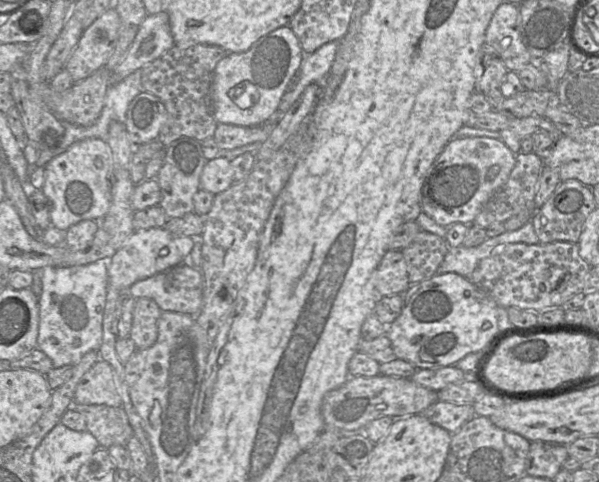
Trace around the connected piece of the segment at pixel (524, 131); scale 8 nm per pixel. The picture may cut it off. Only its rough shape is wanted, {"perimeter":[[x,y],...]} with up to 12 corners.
{"perimeter":[[540,116],[510,119],[499,132],[505,145],[518,154],[522,140],[547,131],[554,143],[563,136]]}

